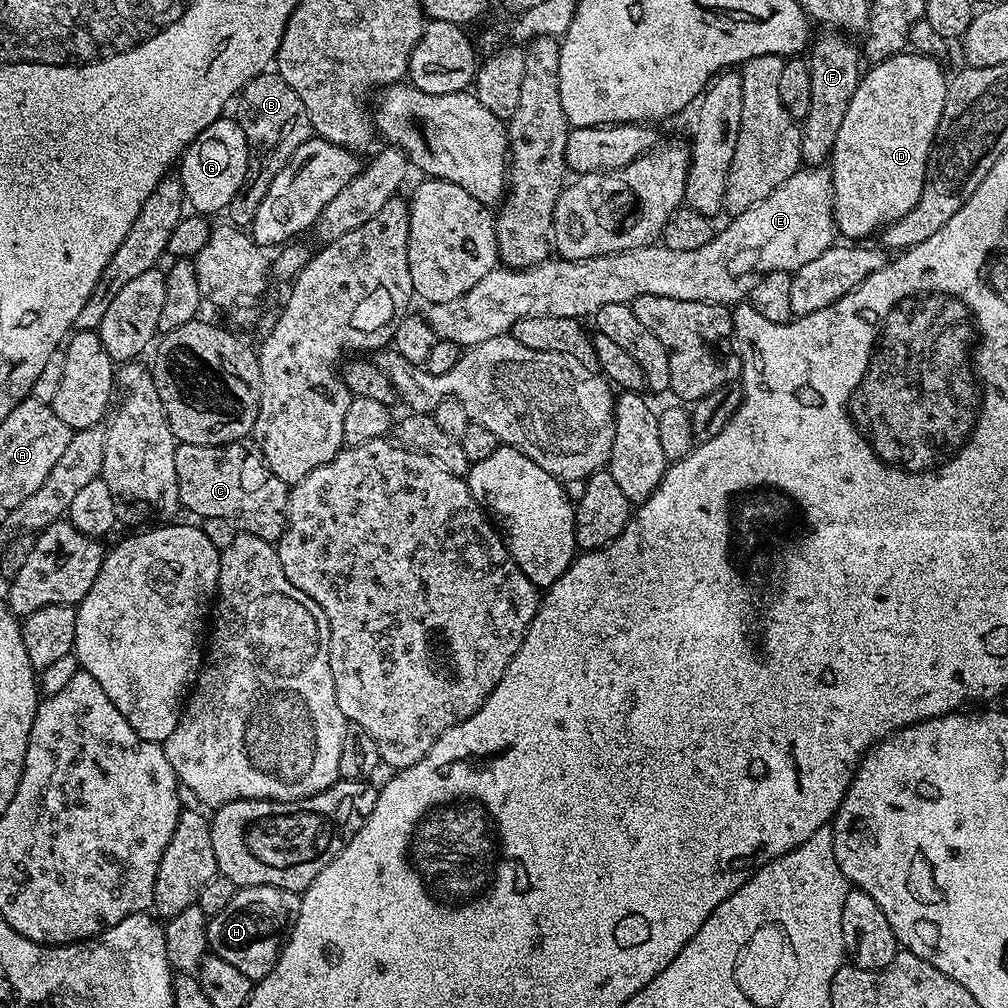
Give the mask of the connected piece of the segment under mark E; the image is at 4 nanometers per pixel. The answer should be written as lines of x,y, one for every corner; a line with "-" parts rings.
804,166
799,172
795,172
790,178
786,178
786,182
782,182
782,186
778,186
778,190
774,190
774,194
770,194
766,198
762,198
762,202
758,202
754,206
750,206
750,210
742,210
735,213
731,217
732,221
725,226
724,232
717,231
713,235
710,242
706,242
706,246
702,246
698,250
670,250
661,246
659,243
648,244
645,248
635,248
634,250
626,250
625,252
615,252
609,256
599,256
593,260
561,260
559,258
549,258
543,260
541,264
536,264
532,268
505,268
497,267
490,274
486,274
486,278
482,278
482,282
470,286
470,290
466,290
466,294
462,294
462,298
450,298
450,302
438,302
437,304
428,304
426,310
426,319
428,325
436,331
437,337
442,340
449,340
461,346
471,346
478,342
486,342
486,338
494,338
511,333
514,322
518,322
522,318
529,316
530,318
574,318
580,320
588,316
595,317
598,310
602,310
602,306
610,306
613,302
619,304
631,304
634,298
638,298
642,294
662,294
662,298
682,298
683,300
704,300
707,304
722,304
725,306
736,306
741,303
740,300
749,295
752,291
753,281
751,279
744,280
747,276
755,277
757,274
767,274
769,272
790,272
794,273
802,266
806,266
806,262
814,262
814,258
818,258
818,254
825,252
827,248
831,248
834,243
834,237
837,235
836,219
832,217
832,174
827,167
824,166

